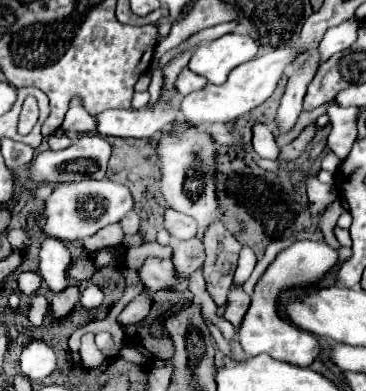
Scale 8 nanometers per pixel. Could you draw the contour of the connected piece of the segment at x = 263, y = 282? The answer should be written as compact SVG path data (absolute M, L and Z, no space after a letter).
M295 240L291 246L281 250L253 288L251 306L245 312L241 326L239 326L239 342L243 350L249 356L269 354L271 358L281 360L281 362L289 362L295 366L311 366L323 352L319 338L293 326L291 320L283 318L277 312L277 300L287 290L303 290L303 288L317 284L337 264L339 264L337 250L331 248L323 240Z

